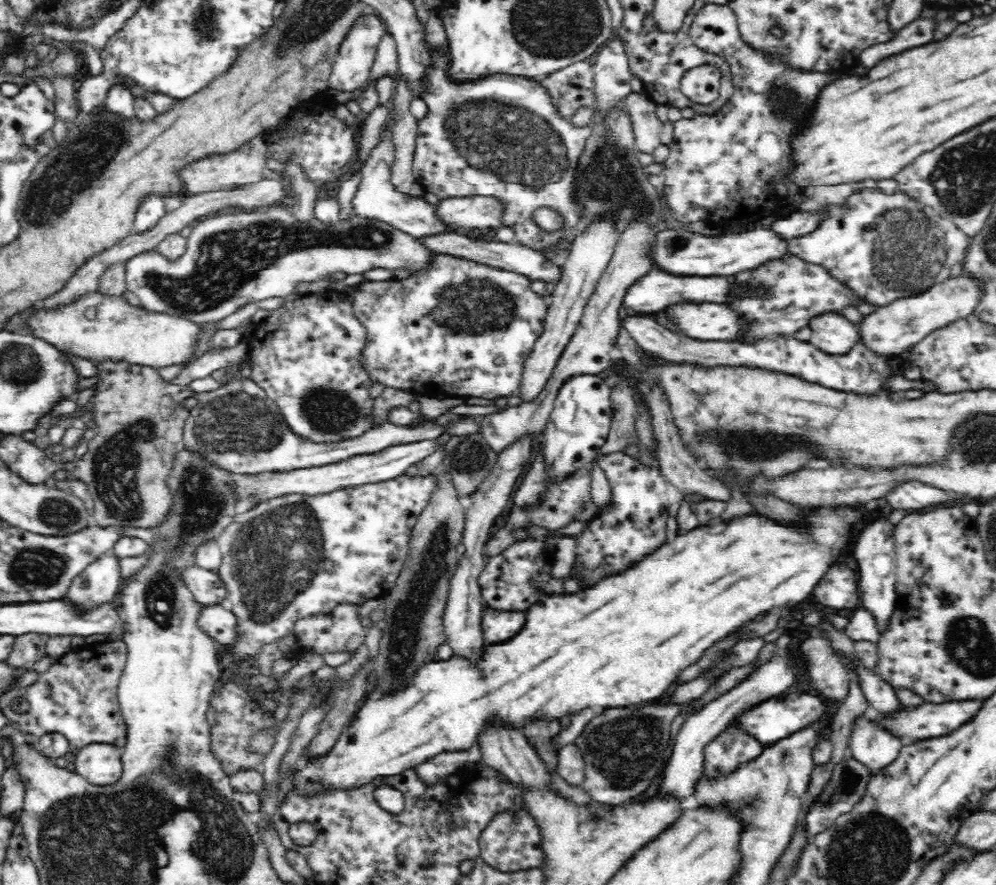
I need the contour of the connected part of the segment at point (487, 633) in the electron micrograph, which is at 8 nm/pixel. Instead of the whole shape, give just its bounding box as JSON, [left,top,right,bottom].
[481,604,526,644]

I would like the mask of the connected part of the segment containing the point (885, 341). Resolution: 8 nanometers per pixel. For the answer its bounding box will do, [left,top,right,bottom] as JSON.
[857,275,978,356]

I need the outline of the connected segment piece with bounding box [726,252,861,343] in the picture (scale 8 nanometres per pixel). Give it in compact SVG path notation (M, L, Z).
M790 252L784 253L781 257L772 257L759 264L756 268L748 269L747 271L737 272L732 276L733 281L729 286L727 298L731 298L728 302L728 307L737 312L739 316L739 324L743 328L736 336L735 340L746 343L752 342L755 339L766 338L770 334L794 334L800 328L809 326L810 320L824 313L840 312L840 308L846 306L858 306L861 302L857 295L853 292L848 292L848 287L844 284L836 282L825 271L825 268L804 262L794 256Z

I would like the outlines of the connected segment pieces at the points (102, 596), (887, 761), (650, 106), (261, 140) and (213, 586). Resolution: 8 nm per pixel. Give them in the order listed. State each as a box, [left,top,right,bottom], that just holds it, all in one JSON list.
[[62,553,122,614],[850,715,902,775],[624,93,664,155],[177,134,268,195],[183,565,228,607]]

